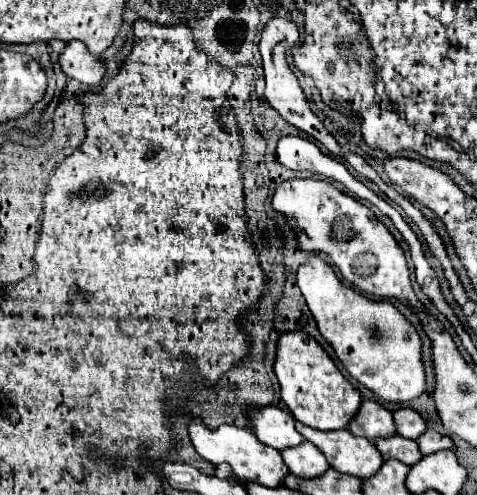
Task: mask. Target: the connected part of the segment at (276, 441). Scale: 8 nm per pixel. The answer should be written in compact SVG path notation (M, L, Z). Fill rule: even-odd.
M246 405L244 415L248 419L248 427L264 445L270 445L280 451L282 447L292 447L296 443L302 443L300 433L294 429L296 423L294 415L276 405L266 405L266 407Z

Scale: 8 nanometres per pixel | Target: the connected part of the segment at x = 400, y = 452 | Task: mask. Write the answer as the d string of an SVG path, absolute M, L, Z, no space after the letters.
M392 435L392 437L386 437L386 439L376 439L374 445L380 451L382 459L398 459L398 461L410 465L410 467L422 459L418 443L412 441L412 439L404 439L400 435Z

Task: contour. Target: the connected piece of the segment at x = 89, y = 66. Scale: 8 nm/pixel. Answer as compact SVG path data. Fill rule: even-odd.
M80 41L66 43L66 49L62 51L58 63L70 79L76 79L84 85L98 85L106 71L104 63L94 57Z

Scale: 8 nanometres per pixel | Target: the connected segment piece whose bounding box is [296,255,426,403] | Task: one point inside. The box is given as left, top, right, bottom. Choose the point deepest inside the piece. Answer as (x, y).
(378, 346)

